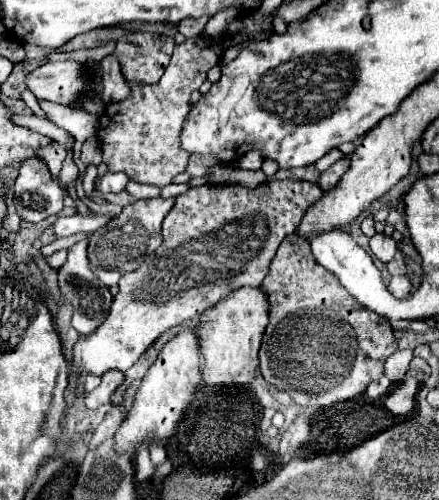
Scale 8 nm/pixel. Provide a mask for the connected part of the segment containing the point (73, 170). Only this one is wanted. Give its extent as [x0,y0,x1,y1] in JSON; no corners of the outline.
[60,154,78,184]

